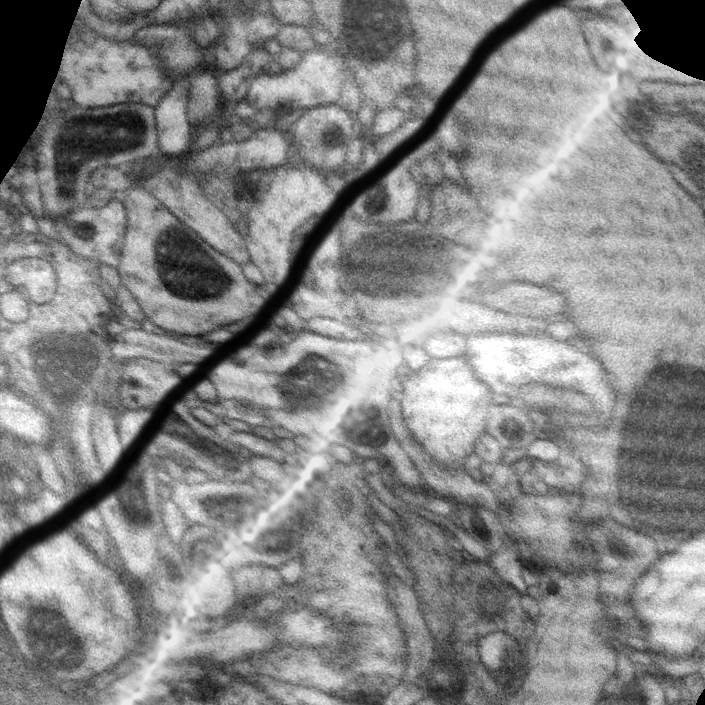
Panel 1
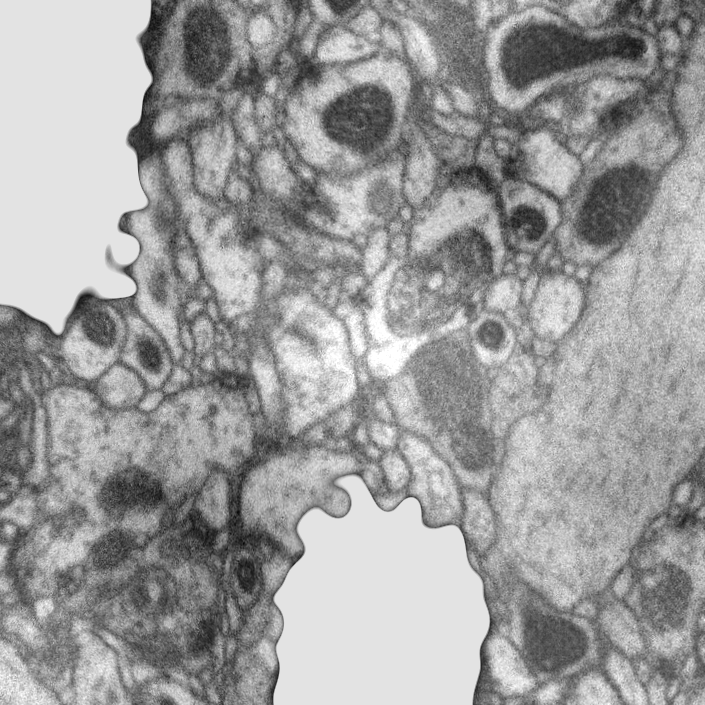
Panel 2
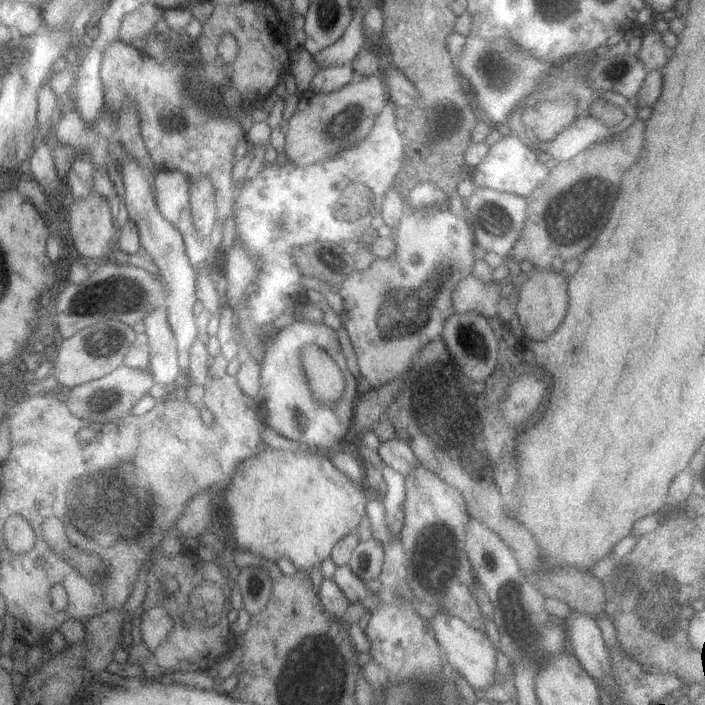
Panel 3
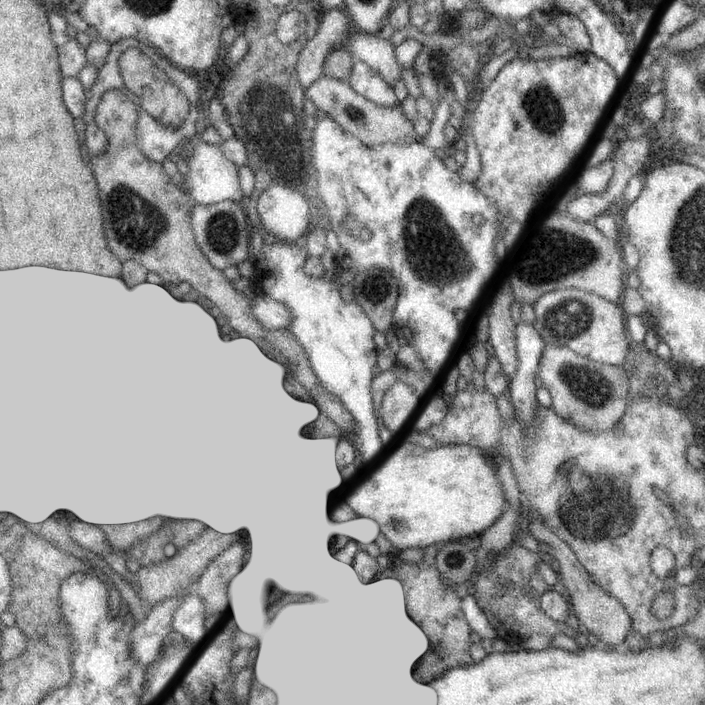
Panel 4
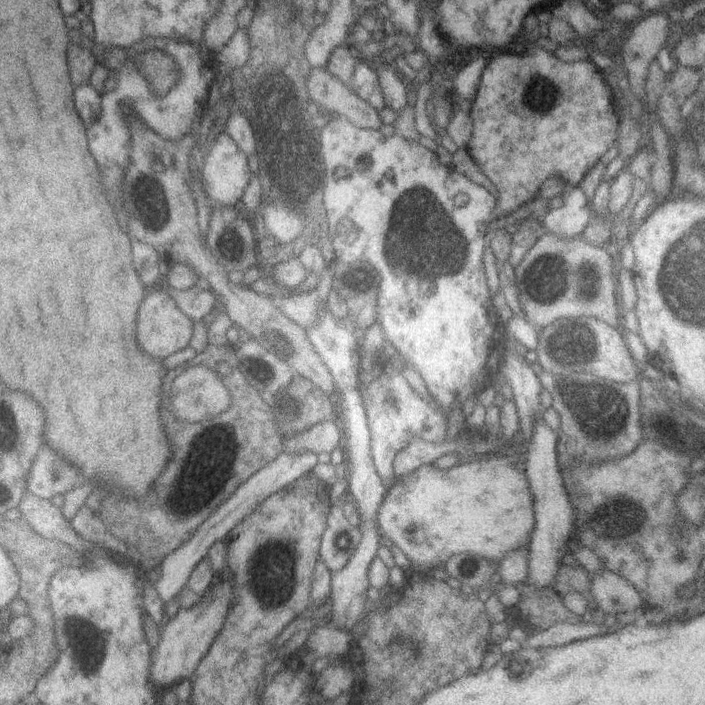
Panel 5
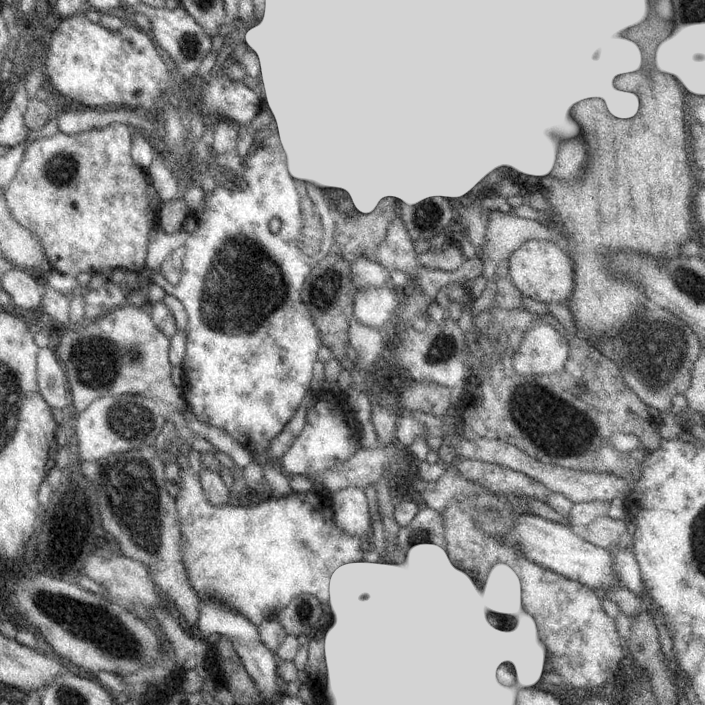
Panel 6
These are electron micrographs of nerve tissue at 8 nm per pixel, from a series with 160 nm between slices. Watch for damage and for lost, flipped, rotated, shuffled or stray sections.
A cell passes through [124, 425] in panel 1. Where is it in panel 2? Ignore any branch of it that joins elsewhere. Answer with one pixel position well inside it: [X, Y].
[151, 217]

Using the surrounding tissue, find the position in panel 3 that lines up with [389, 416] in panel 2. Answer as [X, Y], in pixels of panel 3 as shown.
[396, 425]

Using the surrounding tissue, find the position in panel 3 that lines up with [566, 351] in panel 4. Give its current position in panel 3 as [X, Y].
[120, 370]

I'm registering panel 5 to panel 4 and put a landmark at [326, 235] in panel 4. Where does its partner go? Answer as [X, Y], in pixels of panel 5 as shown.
[314, 232]

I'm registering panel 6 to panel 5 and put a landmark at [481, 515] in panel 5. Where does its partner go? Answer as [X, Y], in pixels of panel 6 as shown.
[275, 554]

